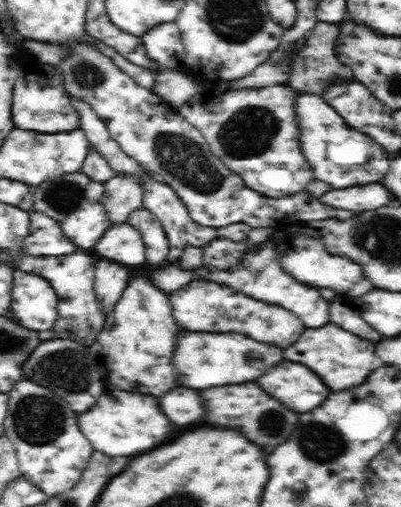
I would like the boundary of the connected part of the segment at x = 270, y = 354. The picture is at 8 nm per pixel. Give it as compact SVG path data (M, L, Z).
M181 332L181 350L177 352L177 370L189 388L213 388L225 384L253 382L285 360L285 350L257 342L245 334L185 334Z

